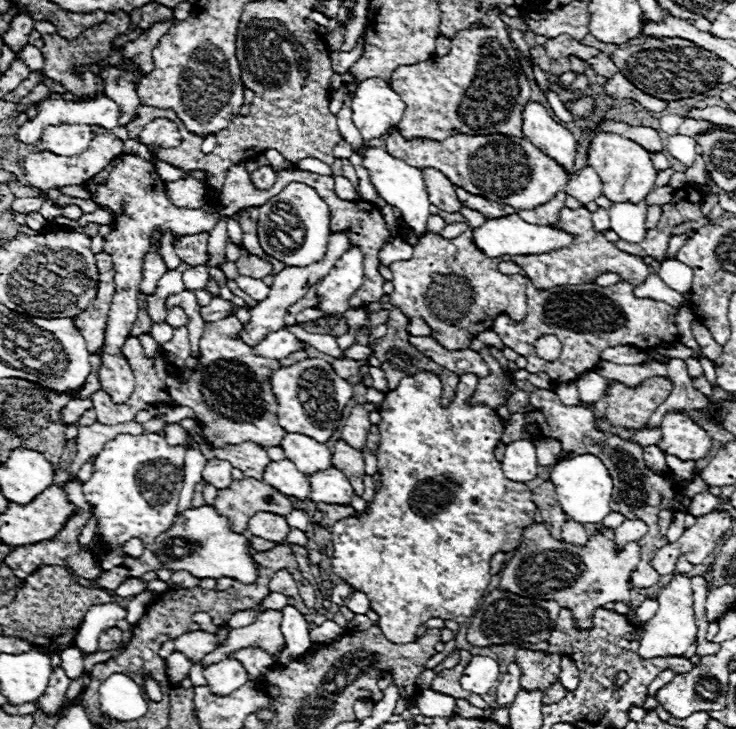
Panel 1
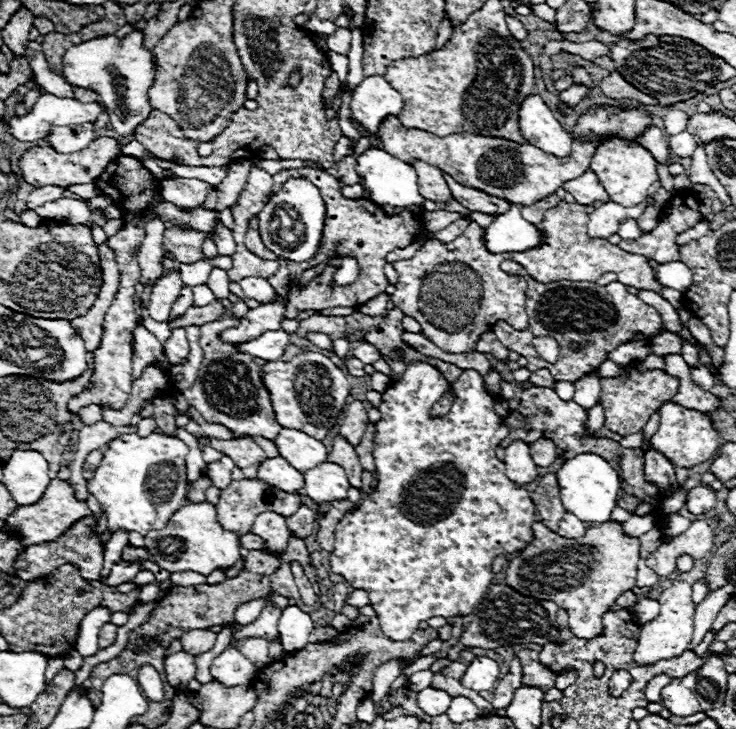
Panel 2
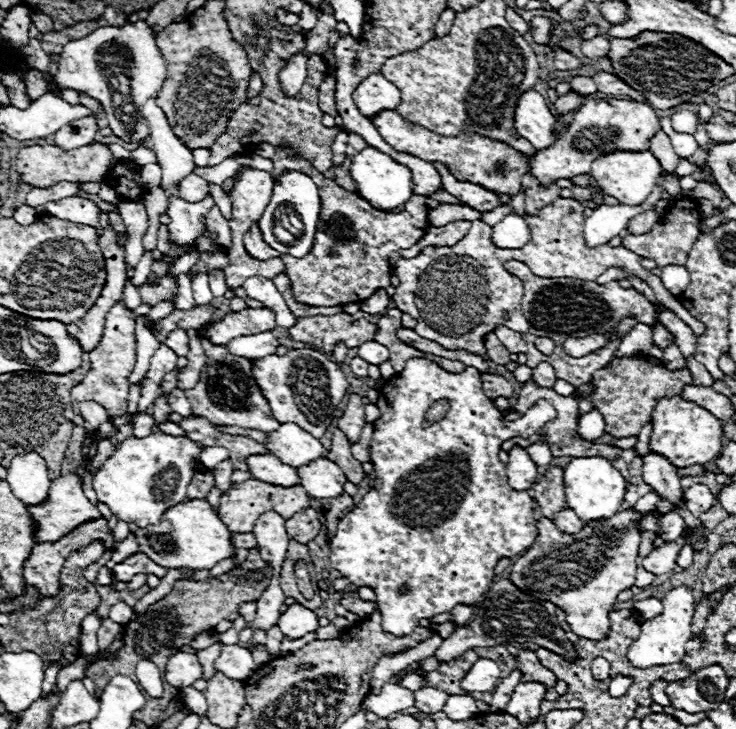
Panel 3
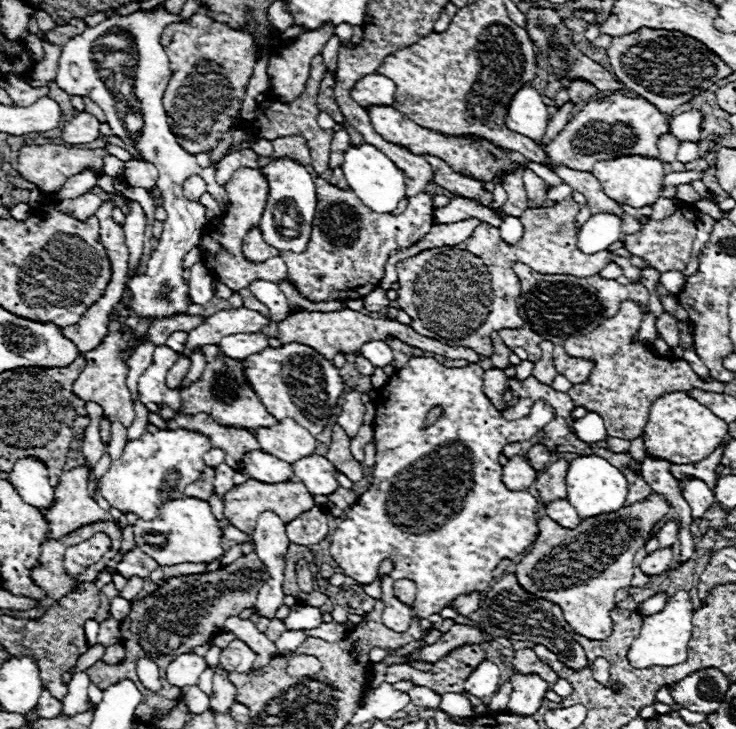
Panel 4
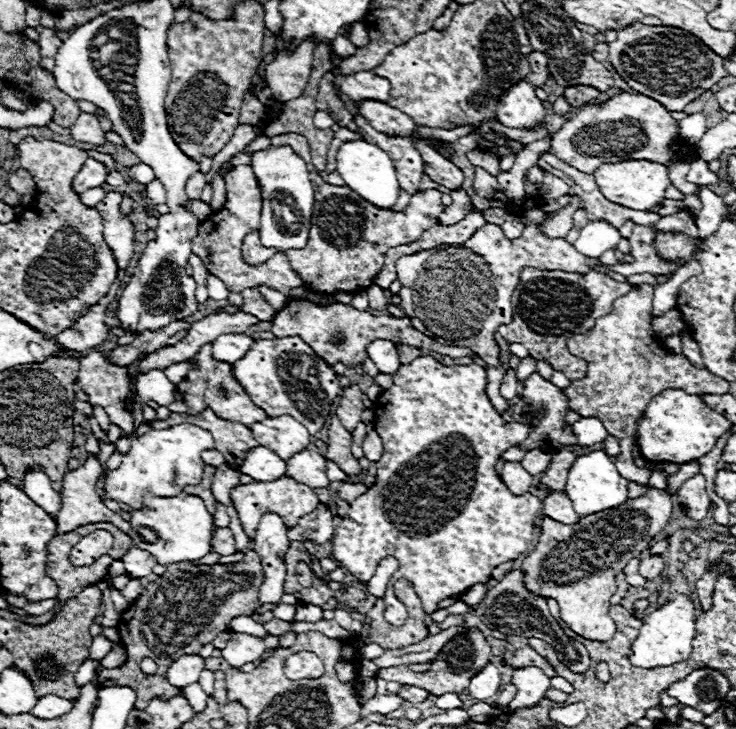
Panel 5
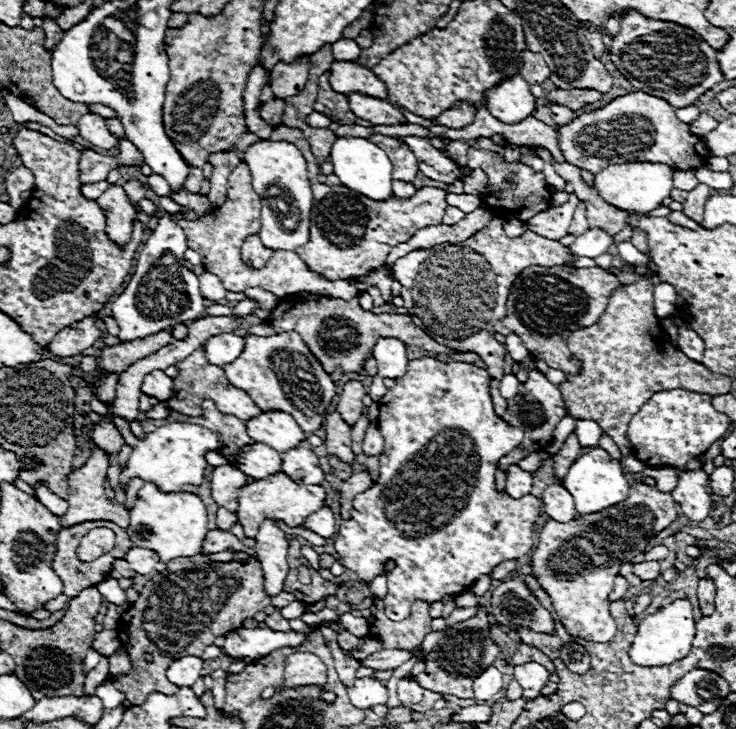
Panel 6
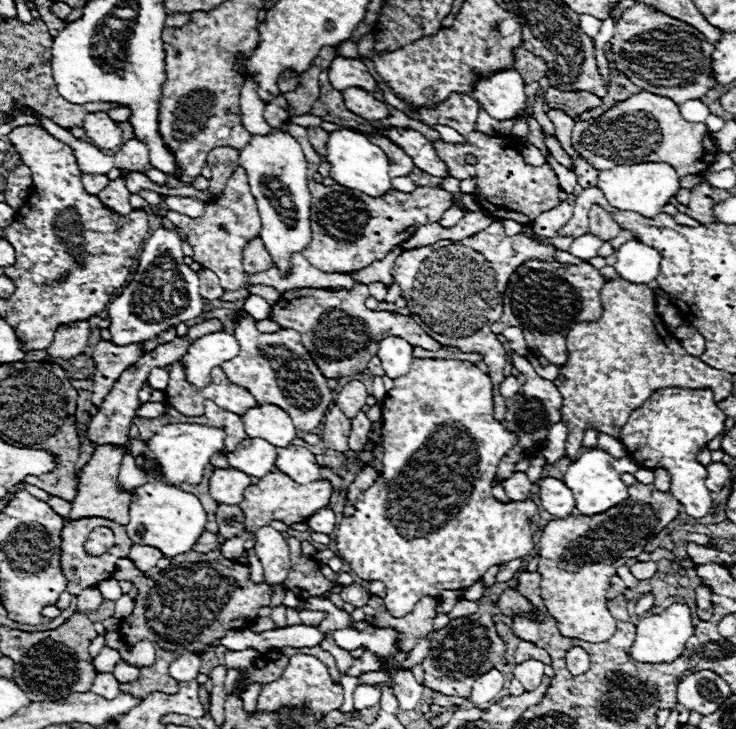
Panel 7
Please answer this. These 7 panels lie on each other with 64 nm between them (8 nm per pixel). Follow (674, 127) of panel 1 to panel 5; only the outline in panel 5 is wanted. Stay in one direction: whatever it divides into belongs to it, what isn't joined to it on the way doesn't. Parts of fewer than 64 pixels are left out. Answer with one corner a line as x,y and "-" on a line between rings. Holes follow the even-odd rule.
690,114
688,118
680,120
678,124
680,124
682,138
688,140
688,142
692,142
692,144
696,144
706,134
706,130
708,130
704,114

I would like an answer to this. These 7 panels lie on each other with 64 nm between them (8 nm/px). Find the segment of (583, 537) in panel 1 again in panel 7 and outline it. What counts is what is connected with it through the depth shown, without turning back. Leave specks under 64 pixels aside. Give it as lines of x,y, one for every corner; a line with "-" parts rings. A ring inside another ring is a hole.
542,478
540,480
540,504
546,512
556,518
568,518
574,510
574,496
572,490
562,480
556,478

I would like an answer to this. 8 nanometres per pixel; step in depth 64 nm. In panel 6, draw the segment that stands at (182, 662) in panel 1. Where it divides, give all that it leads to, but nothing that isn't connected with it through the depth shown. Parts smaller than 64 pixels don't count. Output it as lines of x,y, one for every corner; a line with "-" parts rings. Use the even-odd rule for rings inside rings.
182,656
168,668
168,680
176,686
192,686
202,674
204,660
198,656

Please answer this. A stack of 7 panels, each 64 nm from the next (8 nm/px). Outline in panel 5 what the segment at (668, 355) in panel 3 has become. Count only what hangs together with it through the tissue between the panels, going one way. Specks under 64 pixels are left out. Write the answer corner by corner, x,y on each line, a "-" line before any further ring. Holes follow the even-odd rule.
670,310
658,318
654,318
654,330
660,336
670,336
670,334
680,334
686,328
686,322
682,320
682,314
678,310

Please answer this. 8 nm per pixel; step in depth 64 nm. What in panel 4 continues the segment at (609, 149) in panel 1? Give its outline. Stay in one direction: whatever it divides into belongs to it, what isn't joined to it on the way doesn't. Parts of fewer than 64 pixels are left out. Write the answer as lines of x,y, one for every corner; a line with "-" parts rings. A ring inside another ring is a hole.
624,156
608,162
596,162
592,174
600,180
600,186
608,198
612,198
618,204
626,204
632,208
644,208
652,206
660,196
664,188
664,164
662,160
654,158
640,158
640,156

